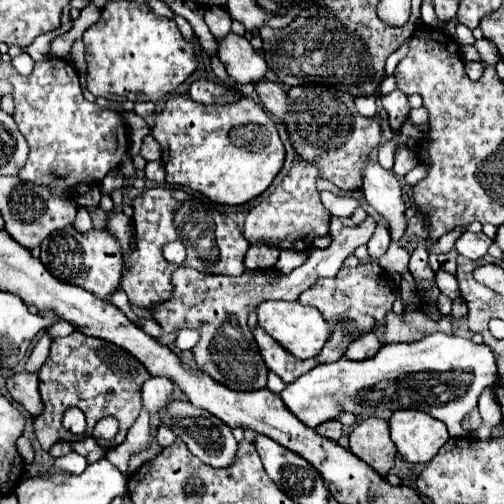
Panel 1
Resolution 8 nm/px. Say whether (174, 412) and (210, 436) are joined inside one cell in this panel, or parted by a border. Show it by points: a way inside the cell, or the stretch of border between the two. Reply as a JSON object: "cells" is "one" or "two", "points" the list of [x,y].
{"cells":"one","points":[[183,422]]}

